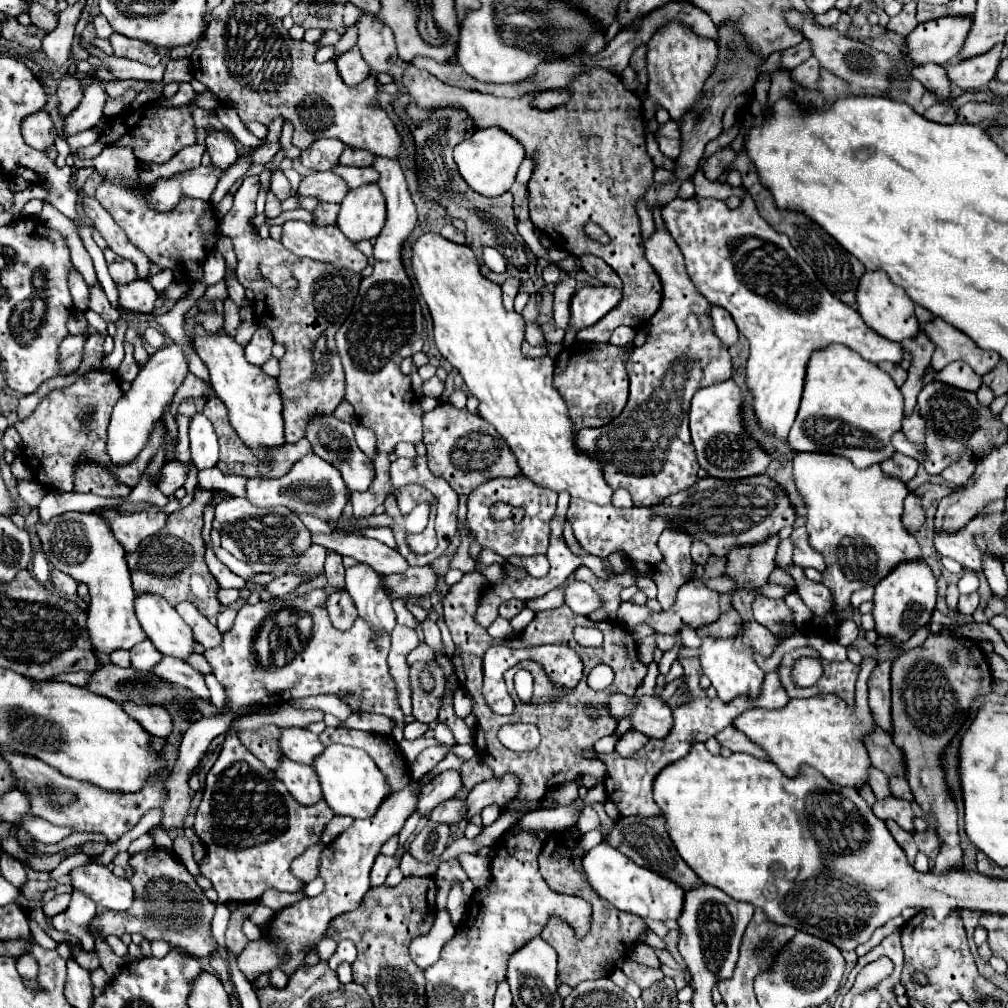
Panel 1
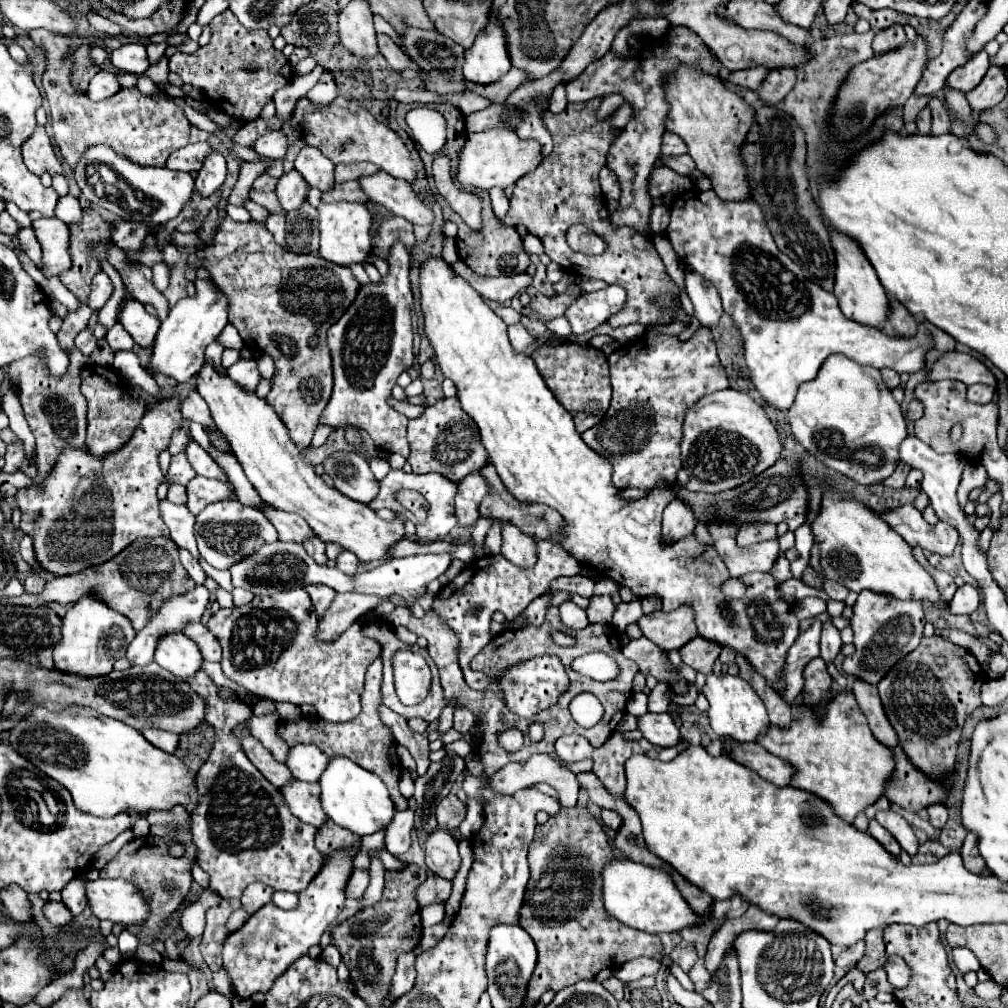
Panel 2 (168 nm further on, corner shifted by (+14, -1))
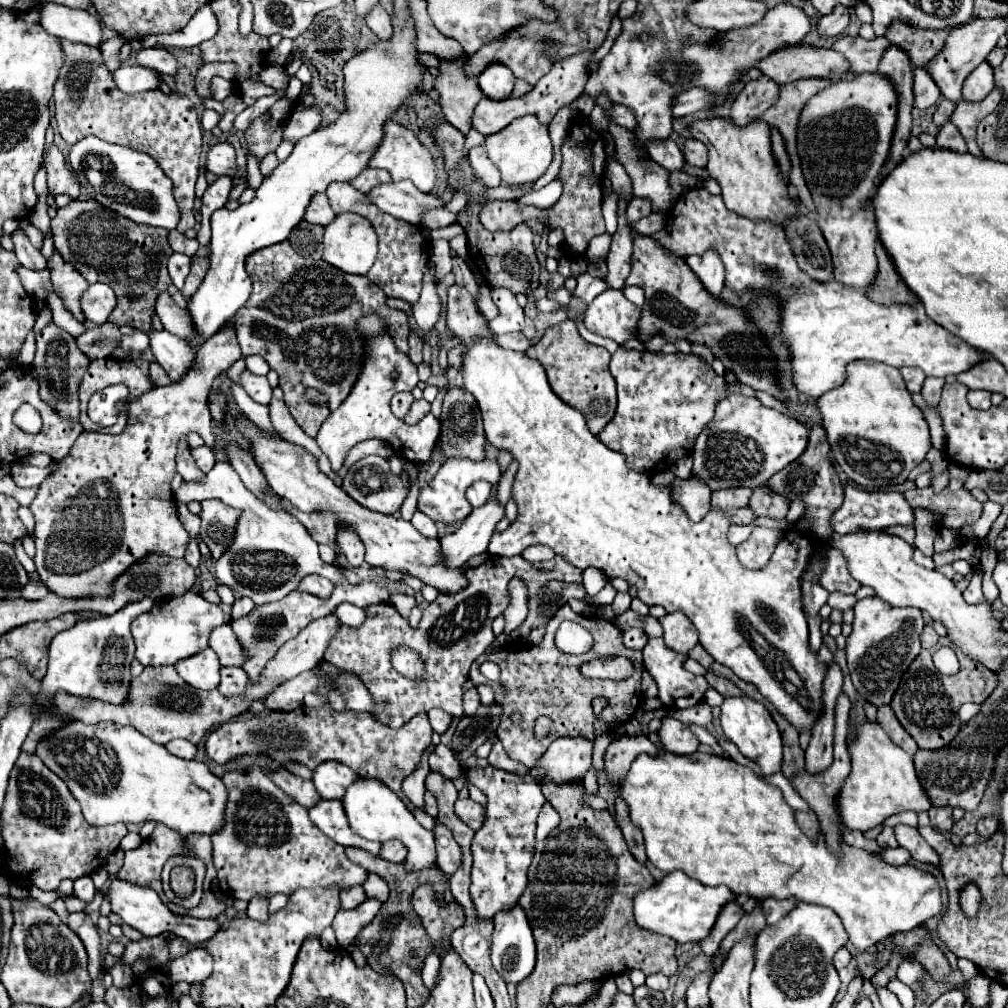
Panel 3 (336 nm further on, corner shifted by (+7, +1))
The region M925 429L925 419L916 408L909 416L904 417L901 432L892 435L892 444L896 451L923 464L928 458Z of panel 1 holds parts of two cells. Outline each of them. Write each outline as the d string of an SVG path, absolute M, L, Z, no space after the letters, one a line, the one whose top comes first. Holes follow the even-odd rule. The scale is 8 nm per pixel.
M914 409L909 416L905 416L903 420L902 432L908 441L925 443L925 419L921 417L920 410Z
M902 431L892 435L892 444L897 452L916 459L920 464L923 464L928 458L927 444L920 443L917 445L917 442L908 441Z

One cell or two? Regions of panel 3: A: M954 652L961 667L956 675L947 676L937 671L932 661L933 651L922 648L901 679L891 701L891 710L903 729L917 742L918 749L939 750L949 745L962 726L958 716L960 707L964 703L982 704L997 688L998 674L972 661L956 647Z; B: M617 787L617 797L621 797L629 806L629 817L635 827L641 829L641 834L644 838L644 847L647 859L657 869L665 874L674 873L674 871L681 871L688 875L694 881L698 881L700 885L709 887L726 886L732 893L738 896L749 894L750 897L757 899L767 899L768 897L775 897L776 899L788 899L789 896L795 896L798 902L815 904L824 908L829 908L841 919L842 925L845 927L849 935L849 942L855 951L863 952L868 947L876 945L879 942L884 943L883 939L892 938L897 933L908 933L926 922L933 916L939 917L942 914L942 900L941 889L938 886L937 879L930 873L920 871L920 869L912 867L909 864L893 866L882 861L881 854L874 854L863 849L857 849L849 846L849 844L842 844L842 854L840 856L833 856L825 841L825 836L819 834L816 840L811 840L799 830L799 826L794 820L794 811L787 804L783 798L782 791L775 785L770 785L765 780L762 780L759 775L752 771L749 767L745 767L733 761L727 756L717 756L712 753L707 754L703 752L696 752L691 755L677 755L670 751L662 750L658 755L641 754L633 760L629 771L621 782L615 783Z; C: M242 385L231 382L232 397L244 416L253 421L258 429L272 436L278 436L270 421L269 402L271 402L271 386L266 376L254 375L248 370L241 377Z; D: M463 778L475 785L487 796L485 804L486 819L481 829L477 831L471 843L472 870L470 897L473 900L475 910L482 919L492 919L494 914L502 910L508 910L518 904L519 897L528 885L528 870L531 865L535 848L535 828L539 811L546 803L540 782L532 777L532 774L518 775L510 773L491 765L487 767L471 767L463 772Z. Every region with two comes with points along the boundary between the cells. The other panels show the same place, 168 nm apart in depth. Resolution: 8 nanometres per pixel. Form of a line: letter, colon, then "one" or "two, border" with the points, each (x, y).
A: one
B: one
C: two, border (242, 385), (242, 388), (256, 402), (267, 406)
D: one

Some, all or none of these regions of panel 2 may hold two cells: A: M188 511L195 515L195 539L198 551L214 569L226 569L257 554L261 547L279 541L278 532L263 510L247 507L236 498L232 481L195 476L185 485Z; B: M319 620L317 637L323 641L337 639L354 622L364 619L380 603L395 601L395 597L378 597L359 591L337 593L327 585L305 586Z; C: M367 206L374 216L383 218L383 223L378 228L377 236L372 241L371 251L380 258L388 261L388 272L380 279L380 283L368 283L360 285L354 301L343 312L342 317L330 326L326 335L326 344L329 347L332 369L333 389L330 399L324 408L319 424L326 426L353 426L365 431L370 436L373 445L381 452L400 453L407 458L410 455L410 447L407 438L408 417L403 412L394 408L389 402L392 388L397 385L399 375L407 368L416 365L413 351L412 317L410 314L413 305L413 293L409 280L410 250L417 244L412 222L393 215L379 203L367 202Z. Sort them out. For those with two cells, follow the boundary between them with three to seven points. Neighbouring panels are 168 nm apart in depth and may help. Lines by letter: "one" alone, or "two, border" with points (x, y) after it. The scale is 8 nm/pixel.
A: two, border (236, 499), (212, 502), (195, 515)
B: two, border (337, 593), (328, 609), (318, 619)
C: two, border (409, 251), (397, 239), (389, 247), (385, 258)

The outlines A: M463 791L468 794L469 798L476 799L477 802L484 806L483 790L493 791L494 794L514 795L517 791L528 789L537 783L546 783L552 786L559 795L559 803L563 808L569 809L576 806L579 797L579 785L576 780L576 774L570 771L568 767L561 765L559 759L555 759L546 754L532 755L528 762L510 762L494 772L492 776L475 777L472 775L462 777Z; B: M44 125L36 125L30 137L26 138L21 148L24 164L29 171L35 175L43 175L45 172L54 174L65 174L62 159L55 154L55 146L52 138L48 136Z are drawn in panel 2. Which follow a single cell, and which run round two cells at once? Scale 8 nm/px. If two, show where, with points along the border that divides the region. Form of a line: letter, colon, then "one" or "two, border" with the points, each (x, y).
A: one
B: one

